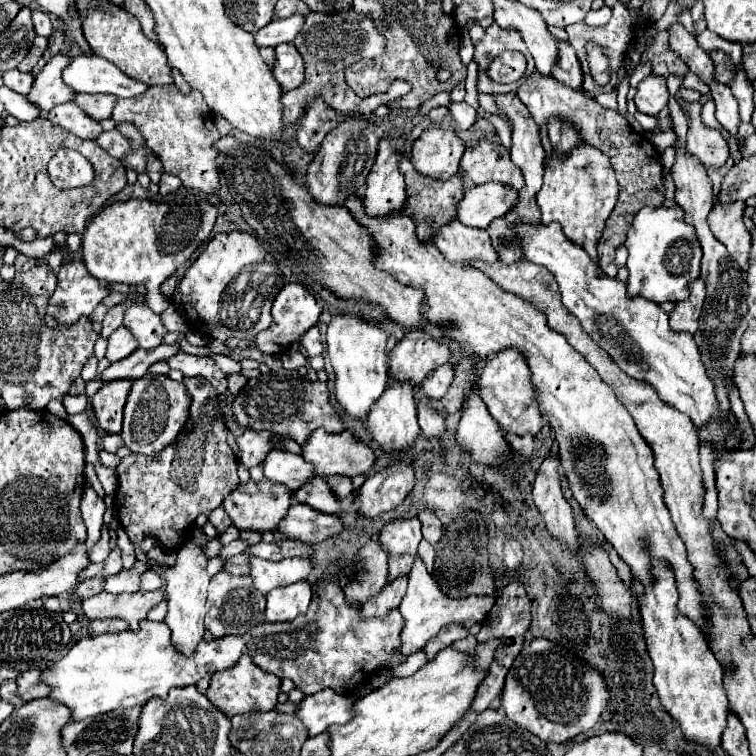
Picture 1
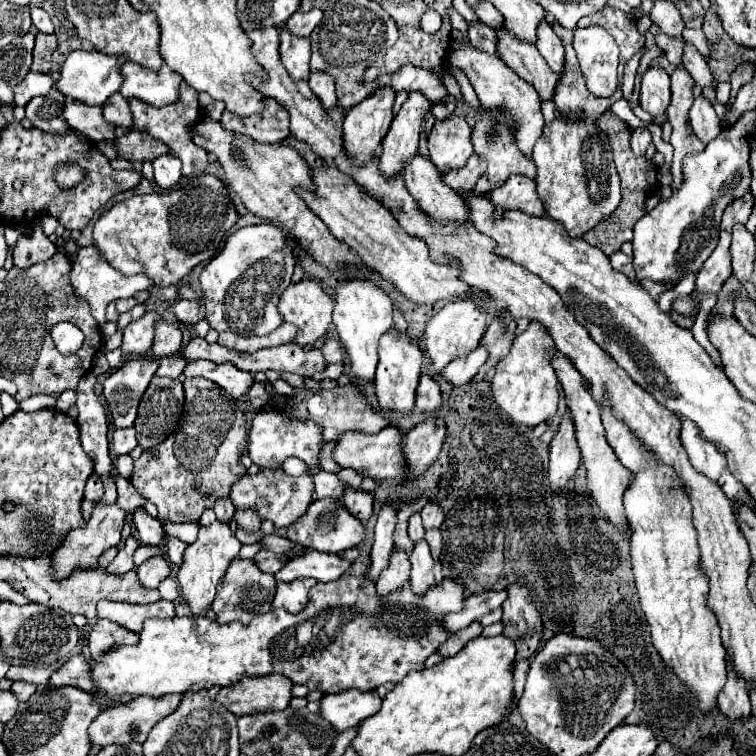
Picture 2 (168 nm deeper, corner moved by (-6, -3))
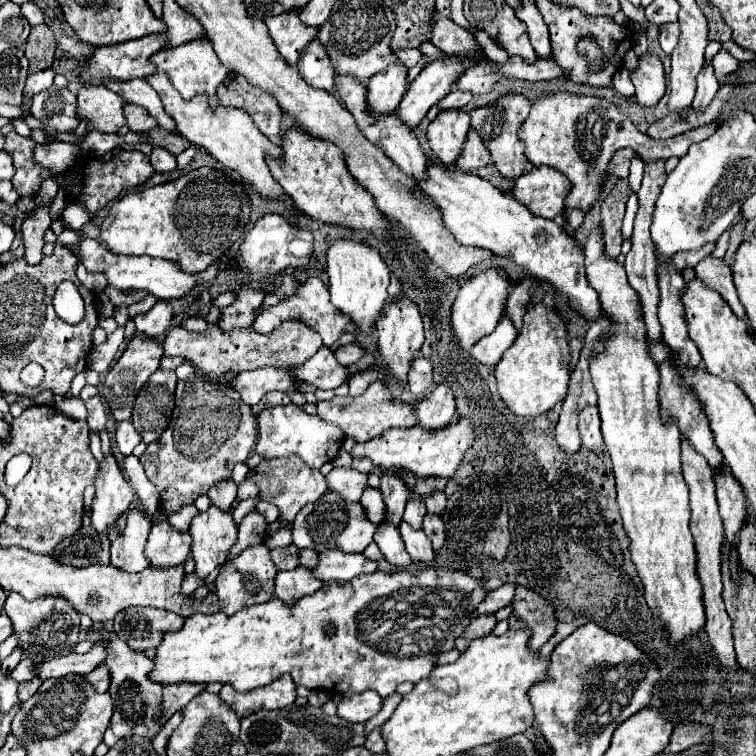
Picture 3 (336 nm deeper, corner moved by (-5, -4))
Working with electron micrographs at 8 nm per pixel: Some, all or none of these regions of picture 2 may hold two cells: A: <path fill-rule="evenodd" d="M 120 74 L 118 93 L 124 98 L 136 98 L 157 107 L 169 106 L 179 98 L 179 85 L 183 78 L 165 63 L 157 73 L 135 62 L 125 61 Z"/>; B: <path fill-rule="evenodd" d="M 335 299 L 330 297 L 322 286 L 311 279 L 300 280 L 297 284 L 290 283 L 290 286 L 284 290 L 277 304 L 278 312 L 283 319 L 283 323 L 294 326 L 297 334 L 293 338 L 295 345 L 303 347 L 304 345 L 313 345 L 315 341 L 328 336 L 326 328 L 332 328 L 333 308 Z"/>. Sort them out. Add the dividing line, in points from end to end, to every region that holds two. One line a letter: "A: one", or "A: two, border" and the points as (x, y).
A: one
B: one

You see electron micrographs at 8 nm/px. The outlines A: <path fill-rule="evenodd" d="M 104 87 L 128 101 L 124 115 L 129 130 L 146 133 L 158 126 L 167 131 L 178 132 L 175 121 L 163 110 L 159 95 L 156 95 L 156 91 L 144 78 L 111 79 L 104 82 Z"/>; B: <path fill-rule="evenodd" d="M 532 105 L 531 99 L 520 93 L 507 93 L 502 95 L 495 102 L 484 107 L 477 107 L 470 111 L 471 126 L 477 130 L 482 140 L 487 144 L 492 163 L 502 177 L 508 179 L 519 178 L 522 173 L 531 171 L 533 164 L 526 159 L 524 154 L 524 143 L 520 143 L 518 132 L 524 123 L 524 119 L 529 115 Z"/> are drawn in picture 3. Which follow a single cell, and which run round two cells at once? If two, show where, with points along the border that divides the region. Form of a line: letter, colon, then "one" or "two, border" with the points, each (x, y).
A: two, border (128, 103), (142, 106), (156, 118), (158, 125)
B: one

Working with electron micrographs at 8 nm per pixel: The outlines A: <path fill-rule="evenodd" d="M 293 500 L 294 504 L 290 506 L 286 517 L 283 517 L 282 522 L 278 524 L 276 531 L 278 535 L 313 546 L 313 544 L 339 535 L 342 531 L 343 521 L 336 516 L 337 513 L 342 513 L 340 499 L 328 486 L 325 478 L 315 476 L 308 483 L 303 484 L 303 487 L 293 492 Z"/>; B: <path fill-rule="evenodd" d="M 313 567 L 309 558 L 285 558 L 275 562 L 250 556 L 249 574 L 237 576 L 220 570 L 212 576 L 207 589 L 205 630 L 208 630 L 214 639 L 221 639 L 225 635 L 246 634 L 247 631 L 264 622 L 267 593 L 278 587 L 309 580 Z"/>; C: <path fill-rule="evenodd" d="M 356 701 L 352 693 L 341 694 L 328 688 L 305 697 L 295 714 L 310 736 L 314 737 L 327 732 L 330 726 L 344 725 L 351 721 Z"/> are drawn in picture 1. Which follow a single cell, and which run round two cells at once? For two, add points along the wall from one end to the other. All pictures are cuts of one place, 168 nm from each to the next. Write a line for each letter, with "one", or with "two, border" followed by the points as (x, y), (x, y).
A: two, border (294, 502), (305, 503), (323, 512), (335, 514)
B: two, border (249, 573), (253, 586), (260, 593), (266, 595)
C: one

